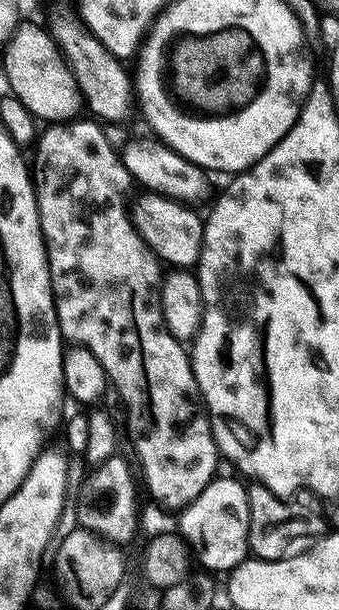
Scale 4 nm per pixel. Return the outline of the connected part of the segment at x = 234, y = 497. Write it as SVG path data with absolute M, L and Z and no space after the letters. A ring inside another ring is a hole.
M216 476L210 481L178 514L179 529L178 536L187 543L188 550L193 554L194 560L199 561L204 570L215 575L223 575L233 570L248 560L249 550L247 540L249 539L249 499L247 498L247 485L238 476L223 477Z

